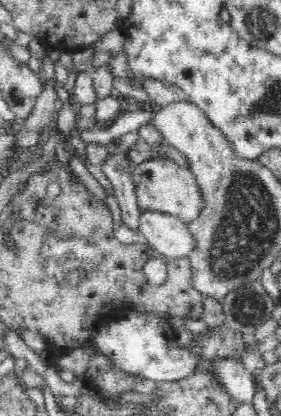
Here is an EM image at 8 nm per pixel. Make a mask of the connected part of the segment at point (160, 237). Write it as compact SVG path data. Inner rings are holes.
M139 208L138 232L148 241L148 248L162 258L187 256L195 246L187 224L178 216Z

